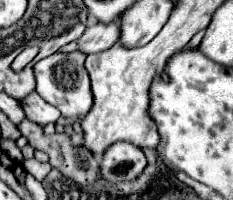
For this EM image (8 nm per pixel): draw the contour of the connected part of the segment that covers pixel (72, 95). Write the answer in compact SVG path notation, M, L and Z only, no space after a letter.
M56 52L40 62L34 64L34 72L36 72L36 92L50 102L52 106L56 106L62 116L70 118L70 116L86 116L92 108L92 90L90 90L90 78L88 72L84 68L84 60L86 54L82 52L72 52L72 54L62 54Z

